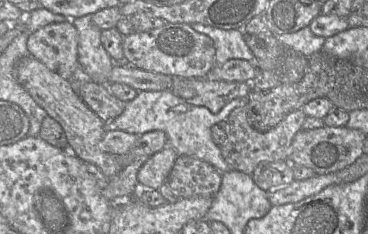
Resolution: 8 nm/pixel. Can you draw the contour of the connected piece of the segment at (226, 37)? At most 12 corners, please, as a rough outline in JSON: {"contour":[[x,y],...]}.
{"contour":[[189,25],[214,42],[215,66],[255,63],[242,30]]}

